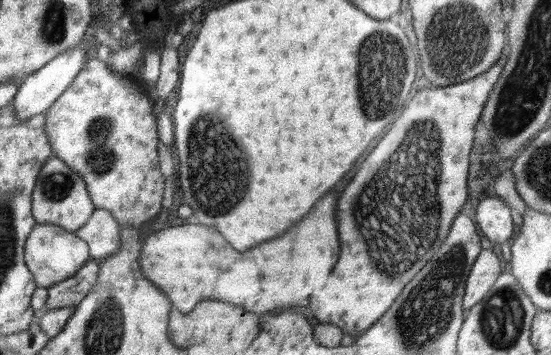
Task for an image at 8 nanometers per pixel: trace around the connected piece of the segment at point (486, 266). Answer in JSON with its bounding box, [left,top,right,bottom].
[463,249,501,310]

